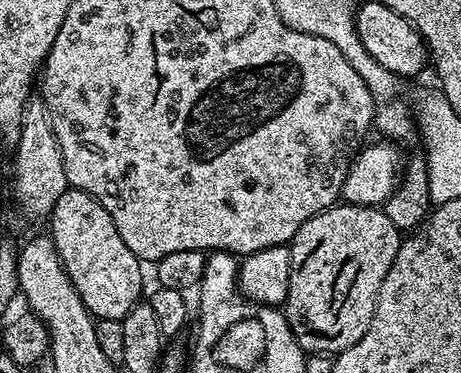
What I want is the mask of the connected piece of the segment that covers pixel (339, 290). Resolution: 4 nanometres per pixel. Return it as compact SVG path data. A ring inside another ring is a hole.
M351 204L327 206L322 212L310 216L310 220L306 220L306 224L302 224L302 228L298 228L298 232L292 237L290 243L290 288L286 300L282 303L282 313L288 319L301 350L308 354L335 356L346 348L358 344L358 340L362 340L362 336L366 336L366 328L370 328L370 320L374 316L374 308L380 295L382 280L386 280L386 272L390 272L390 268L394 264L394 256L398 256L398 248L402 241L402 231L392 222L391 213L384 211L383 214L382 211L383 209L374 206L354 206Z

